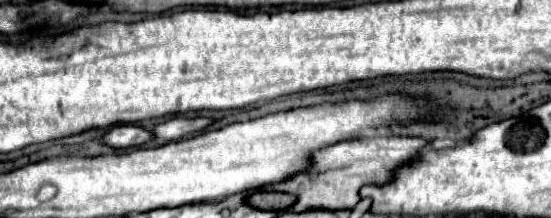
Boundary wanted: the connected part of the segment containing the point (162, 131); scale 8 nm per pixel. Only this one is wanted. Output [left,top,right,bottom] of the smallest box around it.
[154,117,212,141]

